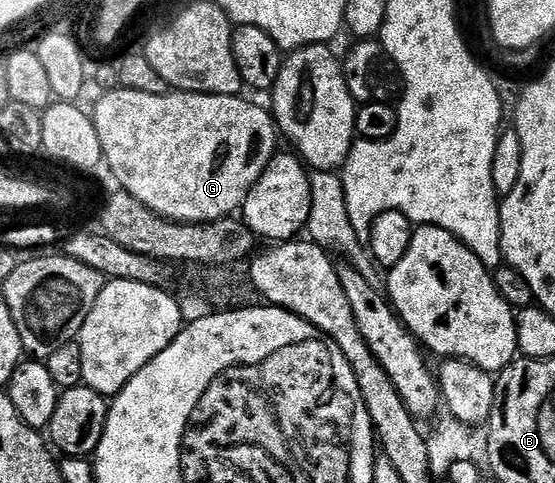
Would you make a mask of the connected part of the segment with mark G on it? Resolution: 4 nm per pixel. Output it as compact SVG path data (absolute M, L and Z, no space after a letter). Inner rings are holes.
M114 89L104 92L94 107L91 107L95 133L99 133L99 145L101 146L101 157L104 166L109 166L109 171L118 179L120 190L135 197L147 209L151 209L156 215L162 215L165 219L173 219L177 223L214 223L216 219L230 218L234 213L242 210L242 203L251 188L255 185L264 171L267 169L273 156L279 151L277 139L279 140L279 128L277 120L273 118L272 110L260 107L257 103L248 103L241 95L204 95L198 91L174 91L169 90L165 95L155 93L135 93L134 91L123 91Z

